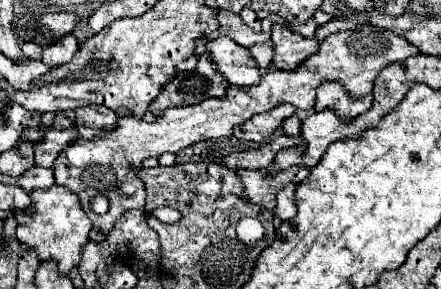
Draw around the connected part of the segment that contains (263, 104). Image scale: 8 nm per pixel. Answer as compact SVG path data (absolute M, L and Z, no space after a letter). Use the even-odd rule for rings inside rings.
M359 26L355 30L333 34L327 38L327 42L321 44L321 50L317 54L309 56L295 70L273 70L269 74L263 74L261 82L255 86L229 86L227 96L223 98L207 98L195 106L185 108L167 108L163 116L157 116L153 122L145 122L143 118L139 120L135 116L121 116L115 130L101 130L87 142L83 138L77 138L75 142L67 144L57 156L53 164L55 182L79 194L83 210L93 222L89 238L101 242L111 232L119 214L129 208L143 208L145 186L143 180L135 172L131 172L131 168L141 168L141 162L145 158L159 158L163 152L179 152L201 140L231 136L235 126L283 102L289 102L295 108L309 110L315 104L317 86L325 80L337 80L349 94L365 96L371 92L373 82L383 68L393 62L407 60L415 54L419 54L419 50L405 38L377 26ZM97 194L109 198L107 214L95 214L89 208L91 200Z

